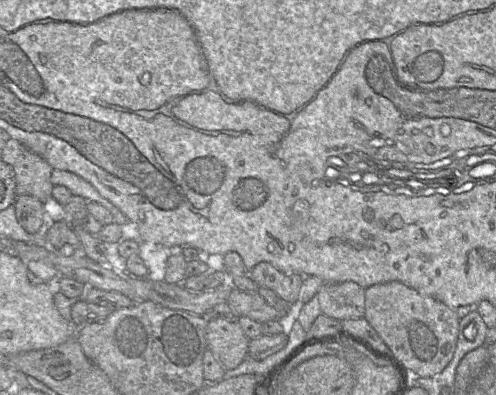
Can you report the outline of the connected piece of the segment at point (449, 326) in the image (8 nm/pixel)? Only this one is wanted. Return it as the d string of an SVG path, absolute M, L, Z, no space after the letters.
M399 281L365 288L364 318L411 377L434 376L442 372L453 358L460 321L455 310Z

